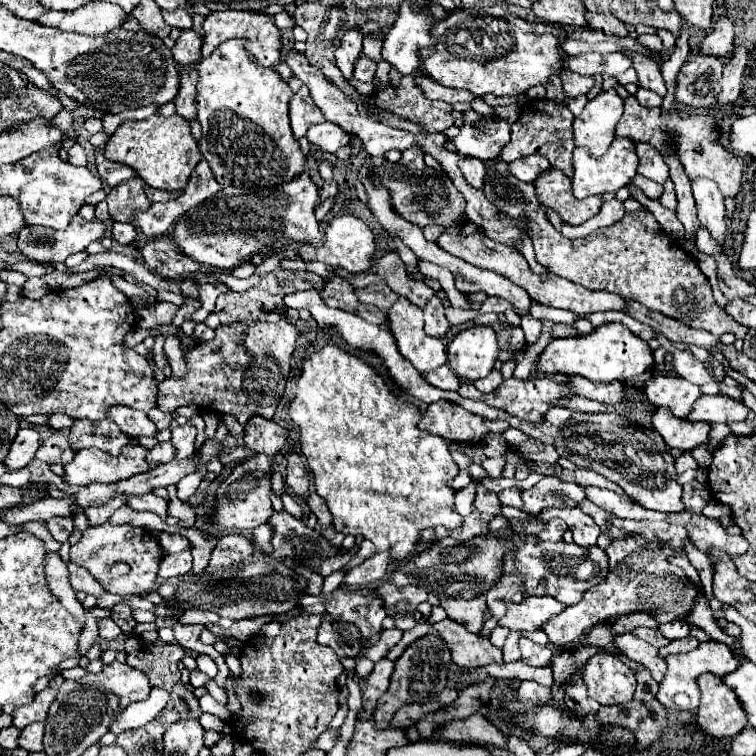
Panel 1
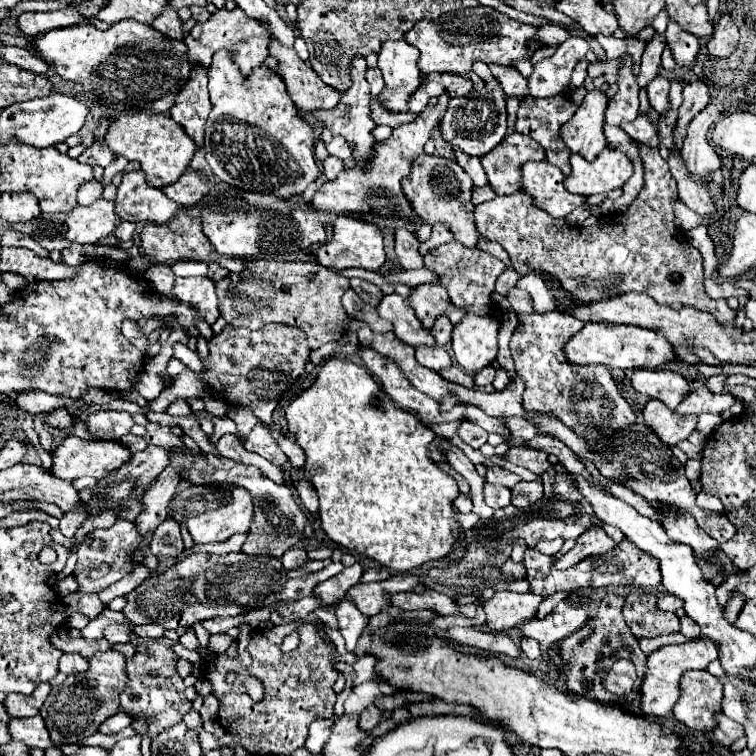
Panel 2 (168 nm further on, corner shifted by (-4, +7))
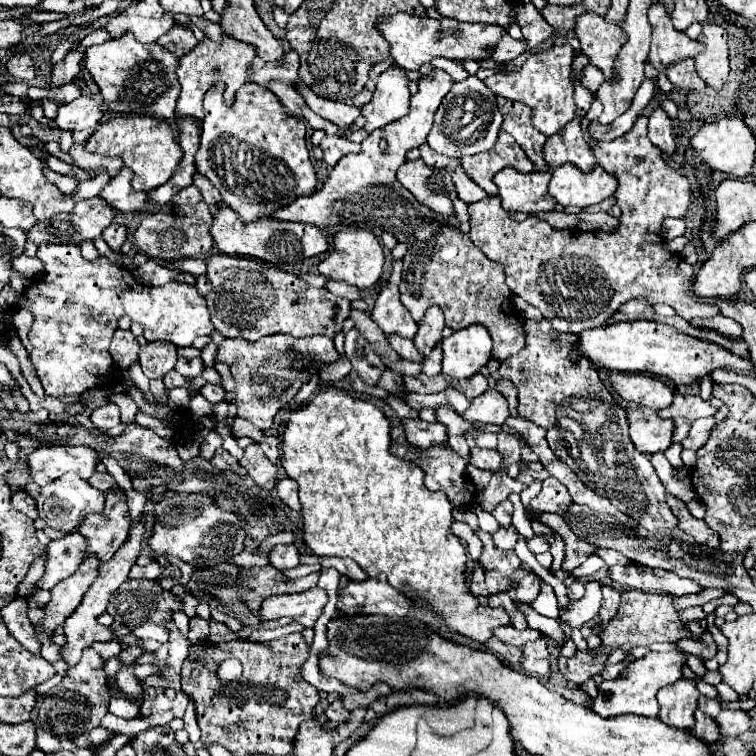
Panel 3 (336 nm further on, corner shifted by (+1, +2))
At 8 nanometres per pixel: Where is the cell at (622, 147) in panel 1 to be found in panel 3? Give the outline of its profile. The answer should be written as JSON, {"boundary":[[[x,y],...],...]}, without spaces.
{"boundary":[[[560,166],[552,172],[548,192],[562,206],[590,206],[616,192],[616,174],[606,172],[602,166],[594,166],[592,172],[584,174],[576,166]]]}

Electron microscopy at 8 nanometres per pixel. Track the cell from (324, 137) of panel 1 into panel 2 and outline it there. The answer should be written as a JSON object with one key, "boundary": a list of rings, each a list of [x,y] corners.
{"boundary":[[[323,129],[321,139],[325,141],[325,147],[327,147],[327,151],[329,151],[331,155],[343,159],[347,165],[353,165],[353,149],[355,149],[355,147],[353,147],[351,143],[347,143],[347,141],[345,141],[343,137],[339,137],[339,135],[333,135],[329,129]]]}

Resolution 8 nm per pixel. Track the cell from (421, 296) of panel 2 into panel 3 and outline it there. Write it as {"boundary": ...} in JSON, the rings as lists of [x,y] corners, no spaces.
{"boundary":[[[430,306],[426,310],[424,318],[420,320],[420,328],[414,338],[416,348],[424,356],[428,356],[430,350],[436,346],[436,342],[442,340],[442,330],[444,330],[444,314],[442,314],[440,306]]]}

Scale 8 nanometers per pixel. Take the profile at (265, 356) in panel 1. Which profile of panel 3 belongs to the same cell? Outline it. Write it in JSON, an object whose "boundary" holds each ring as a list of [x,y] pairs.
{"boundary":[[[270,334],[256,342],[248,342],[244,338],[224,338],[216,354],[216,362],[224,362],[230,368],[230,374],[238,386],[238,394],[234,398],[238,416],[246,418],[260,430],[268,430],[272,426],[274,414],[294,400],[300,386],[306,384],[322,364],[336,360],[338,352],[330,338],[294,338],[288,334]]]}

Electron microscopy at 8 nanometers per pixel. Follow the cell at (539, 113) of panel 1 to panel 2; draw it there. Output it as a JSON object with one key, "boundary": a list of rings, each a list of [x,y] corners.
{"boundary":[[[523,97],[521,105],[517,109],[517,123],[515,123],[515,131],[529,135],[531,139],[535,139],[547,155],[547,161],[555,167],[559,167],[565,175],[569,173],[571,165],[569,165],[569,149],[565,149],[565,143],[559,137],[559,129],[561,125],[575,113],[575,105],[571,101],[565,101],[565,97],[545,97],[545,99],[533,99],[533,97]]]}

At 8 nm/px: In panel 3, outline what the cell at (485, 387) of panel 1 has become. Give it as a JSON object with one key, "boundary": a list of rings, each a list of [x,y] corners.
{"boundary":[[[474,374],[474,376],[466,382],[466,386],[464,386],[464,394],[466,394],[468,400],[476,398],[476,396],[482,394],[484,390],[488,390],[488,380],[486,380],[482,374]]]}

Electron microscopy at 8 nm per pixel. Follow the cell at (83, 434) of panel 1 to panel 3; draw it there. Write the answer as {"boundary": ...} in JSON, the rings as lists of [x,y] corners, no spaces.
{"boundary":[[[110,402],[110,404],[102,406],[102,408],[96,408],[90,418],[92,418],[96,428],[110,430],[110,428],[116,428],[120,424],[120,408]]]}

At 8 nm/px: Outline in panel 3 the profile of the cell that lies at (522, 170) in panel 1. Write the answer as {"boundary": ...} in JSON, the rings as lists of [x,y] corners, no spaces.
{"boundary":[[[500,132],[500,138],[496,140],[496,146],[492,146],[492,150],[476,154],[476,156],[460,158],[460,162],[466,170],[466,174],[480,188],[484,188],[488,196],[496,196],[496,184],[492,184],[492,178],[506,166],[512,166],[518,172],[534,170],[532,162],[528,162],[528,156],[524,154],[524,150],[520,150],[520,146],[506,132]]]}

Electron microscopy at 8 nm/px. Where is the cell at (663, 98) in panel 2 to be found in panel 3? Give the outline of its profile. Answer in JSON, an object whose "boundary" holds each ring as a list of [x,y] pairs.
{"boundary":[[[656,106],[652,116],[650,116],[650,124],[648,124],[648,138],[654,146],[658,146],[660,150],[664,150],[668,156],[674,154],[676,150],[676,140],[674,140],[674,132],[672,132],[672,120],[668,118],[668,114]]]}

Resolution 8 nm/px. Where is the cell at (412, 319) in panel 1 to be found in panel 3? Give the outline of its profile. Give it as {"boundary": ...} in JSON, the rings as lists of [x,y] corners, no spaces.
{"boundary":[[[398,260],[394,262],[394,270],[386,286],[380,290],[370,316],[388,336],[398,334],[402,338],[412,340],[416,336],[418,324],[414,322],[414,318],[408,314],[408,310],[400,302],[400,294],[398,294],[398,284],[402,280],[400,272],[402,272],[402,262]]]}

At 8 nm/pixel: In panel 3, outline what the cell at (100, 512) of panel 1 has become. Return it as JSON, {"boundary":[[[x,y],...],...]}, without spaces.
{"boundary":[[[72,532],[62,540],[52,540],[46,550],[46,572],[38,582],[38,588],[52,590],[60,580],[74,574],[86,556],[86,548],[88,540],[84,540],[80,532]]]}

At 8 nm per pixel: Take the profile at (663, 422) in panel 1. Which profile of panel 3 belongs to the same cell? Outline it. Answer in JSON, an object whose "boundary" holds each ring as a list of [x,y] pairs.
{"boundary":[[[634,402],[626,404],[626,414],[630,422],[630,438],[642,454],[664,452],[672,444],[674,422],[656,416],[656,410],[648,410],[646,406],[636,406]]]}

